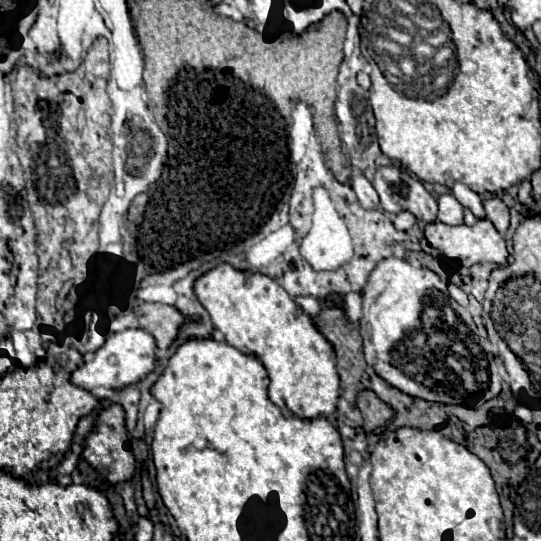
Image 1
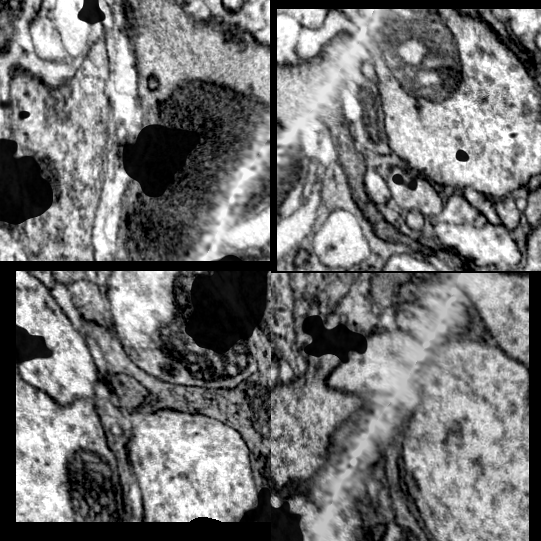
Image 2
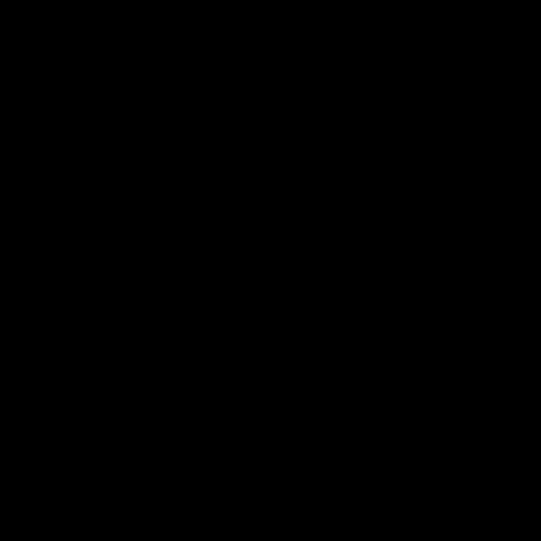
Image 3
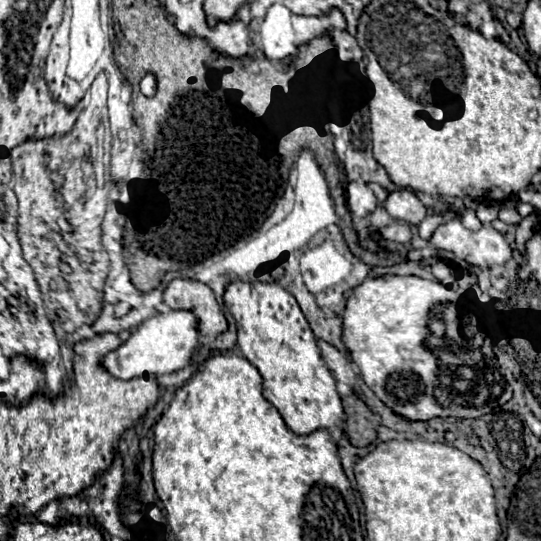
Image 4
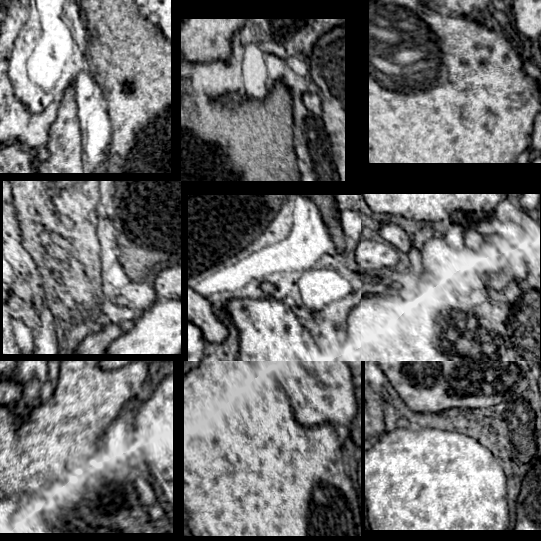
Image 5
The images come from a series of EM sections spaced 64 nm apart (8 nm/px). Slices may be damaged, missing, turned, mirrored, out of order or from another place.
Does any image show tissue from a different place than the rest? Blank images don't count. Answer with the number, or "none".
none

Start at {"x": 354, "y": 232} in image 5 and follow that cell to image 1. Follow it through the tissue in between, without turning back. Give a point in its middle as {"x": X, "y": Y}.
{"x": 366, "y": 194}

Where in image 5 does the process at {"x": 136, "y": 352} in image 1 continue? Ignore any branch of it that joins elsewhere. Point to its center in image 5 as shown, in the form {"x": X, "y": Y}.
{"x": 162, "y": 334}

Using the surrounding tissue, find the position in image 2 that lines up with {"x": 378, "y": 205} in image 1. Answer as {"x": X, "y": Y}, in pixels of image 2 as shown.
{"x": 391, "y": 198}

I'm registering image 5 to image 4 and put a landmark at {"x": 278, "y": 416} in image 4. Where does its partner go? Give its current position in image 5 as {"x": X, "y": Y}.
{"x": 287, "y": 400}

